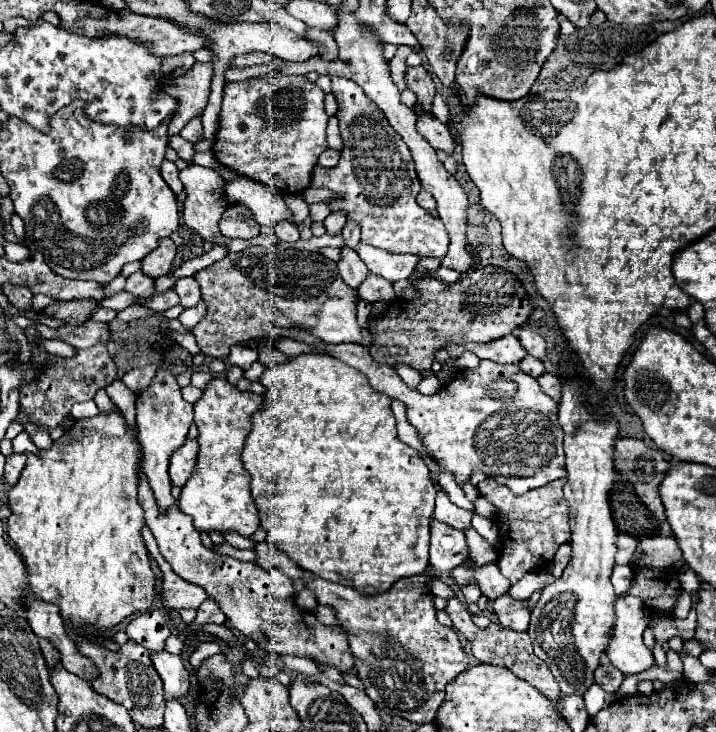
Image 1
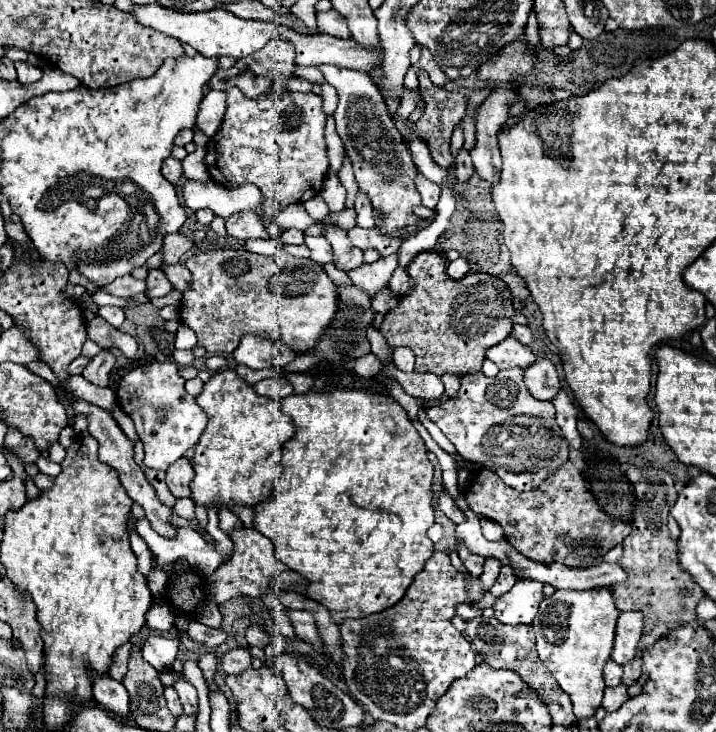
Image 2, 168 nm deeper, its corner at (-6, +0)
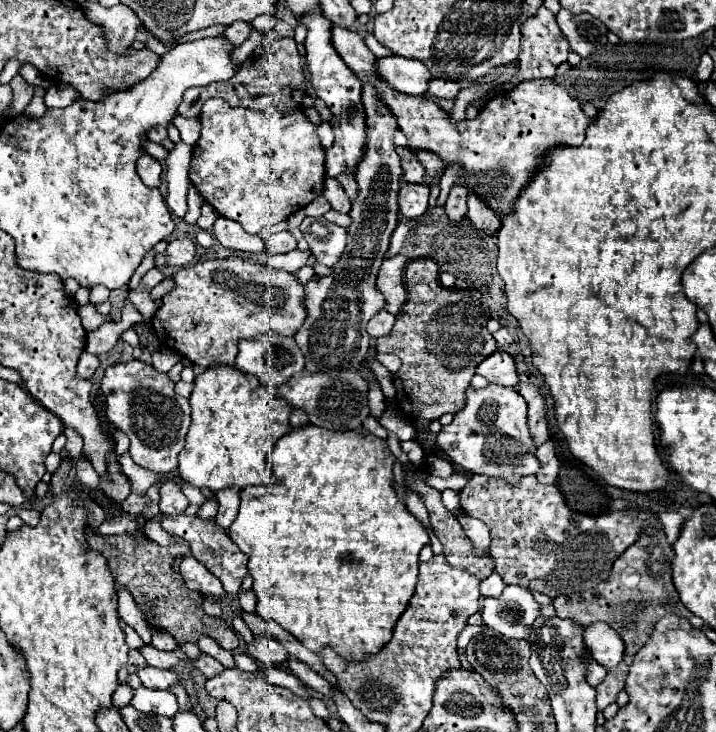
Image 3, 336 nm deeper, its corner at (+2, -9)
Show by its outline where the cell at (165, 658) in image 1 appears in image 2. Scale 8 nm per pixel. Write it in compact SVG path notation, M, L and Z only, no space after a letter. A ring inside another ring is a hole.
M180 679L174 685L174 689L180 695L180 703L182 703L184 715L196 715L198 713L198 695L196 695L194 685L190 681L186 681L186 679Z

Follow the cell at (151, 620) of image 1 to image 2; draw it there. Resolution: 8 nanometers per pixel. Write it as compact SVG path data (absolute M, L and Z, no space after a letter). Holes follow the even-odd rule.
M152 635L146 639L146 643L142 647L142 657L156 671L170 671L174 659L176 659L176 653L178 653L178 645L180 645L180 641L176 641L176 639L172 641L162 635Z

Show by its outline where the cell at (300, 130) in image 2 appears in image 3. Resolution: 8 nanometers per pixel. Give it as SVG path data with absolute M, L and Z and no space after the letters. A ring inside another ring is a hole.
M212 98L204 104L200 120L202 134L194 146L188 176L220 216L240 222L246 232L260 234L322 194L324 148L300 108L266 114L232 108L226 100Z

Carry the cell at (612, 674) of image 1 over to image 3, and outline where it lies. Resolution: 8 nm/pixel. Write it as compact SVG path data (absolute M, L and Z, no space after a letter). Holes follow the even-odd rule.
M591 659L586 670L586 680L592 686L598 686L606 678L607 670L595 660Z

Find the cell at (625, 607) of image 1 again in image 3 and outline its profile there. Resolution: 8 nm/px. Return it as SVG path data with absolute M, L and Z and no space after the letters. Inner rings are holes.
M594 622L586 628L584 640L592 658L604 668L616 668L624 658L624 640L606 622Z

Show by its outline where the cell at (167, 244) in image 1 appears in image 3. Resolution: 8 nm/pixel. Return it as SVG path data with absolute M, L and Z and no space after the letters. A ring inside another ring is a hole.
M172 240L164 250L168 266L188 266L196 254L196 244L192 240Z

